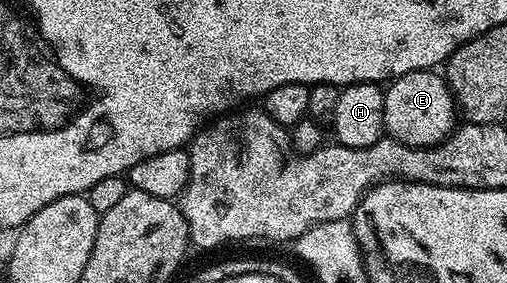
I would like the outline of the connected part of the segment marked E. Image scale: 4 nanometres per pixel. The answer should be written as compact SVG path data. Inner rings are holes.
M421 69L405 73L402 77L395 77L389 82L388 95L384 99L384 123L386 133L394 140L404 143L408 147L428 147L438 145L444 138L450 136L456 128L456 106L454 97L446 85L446 78L434 69Z

